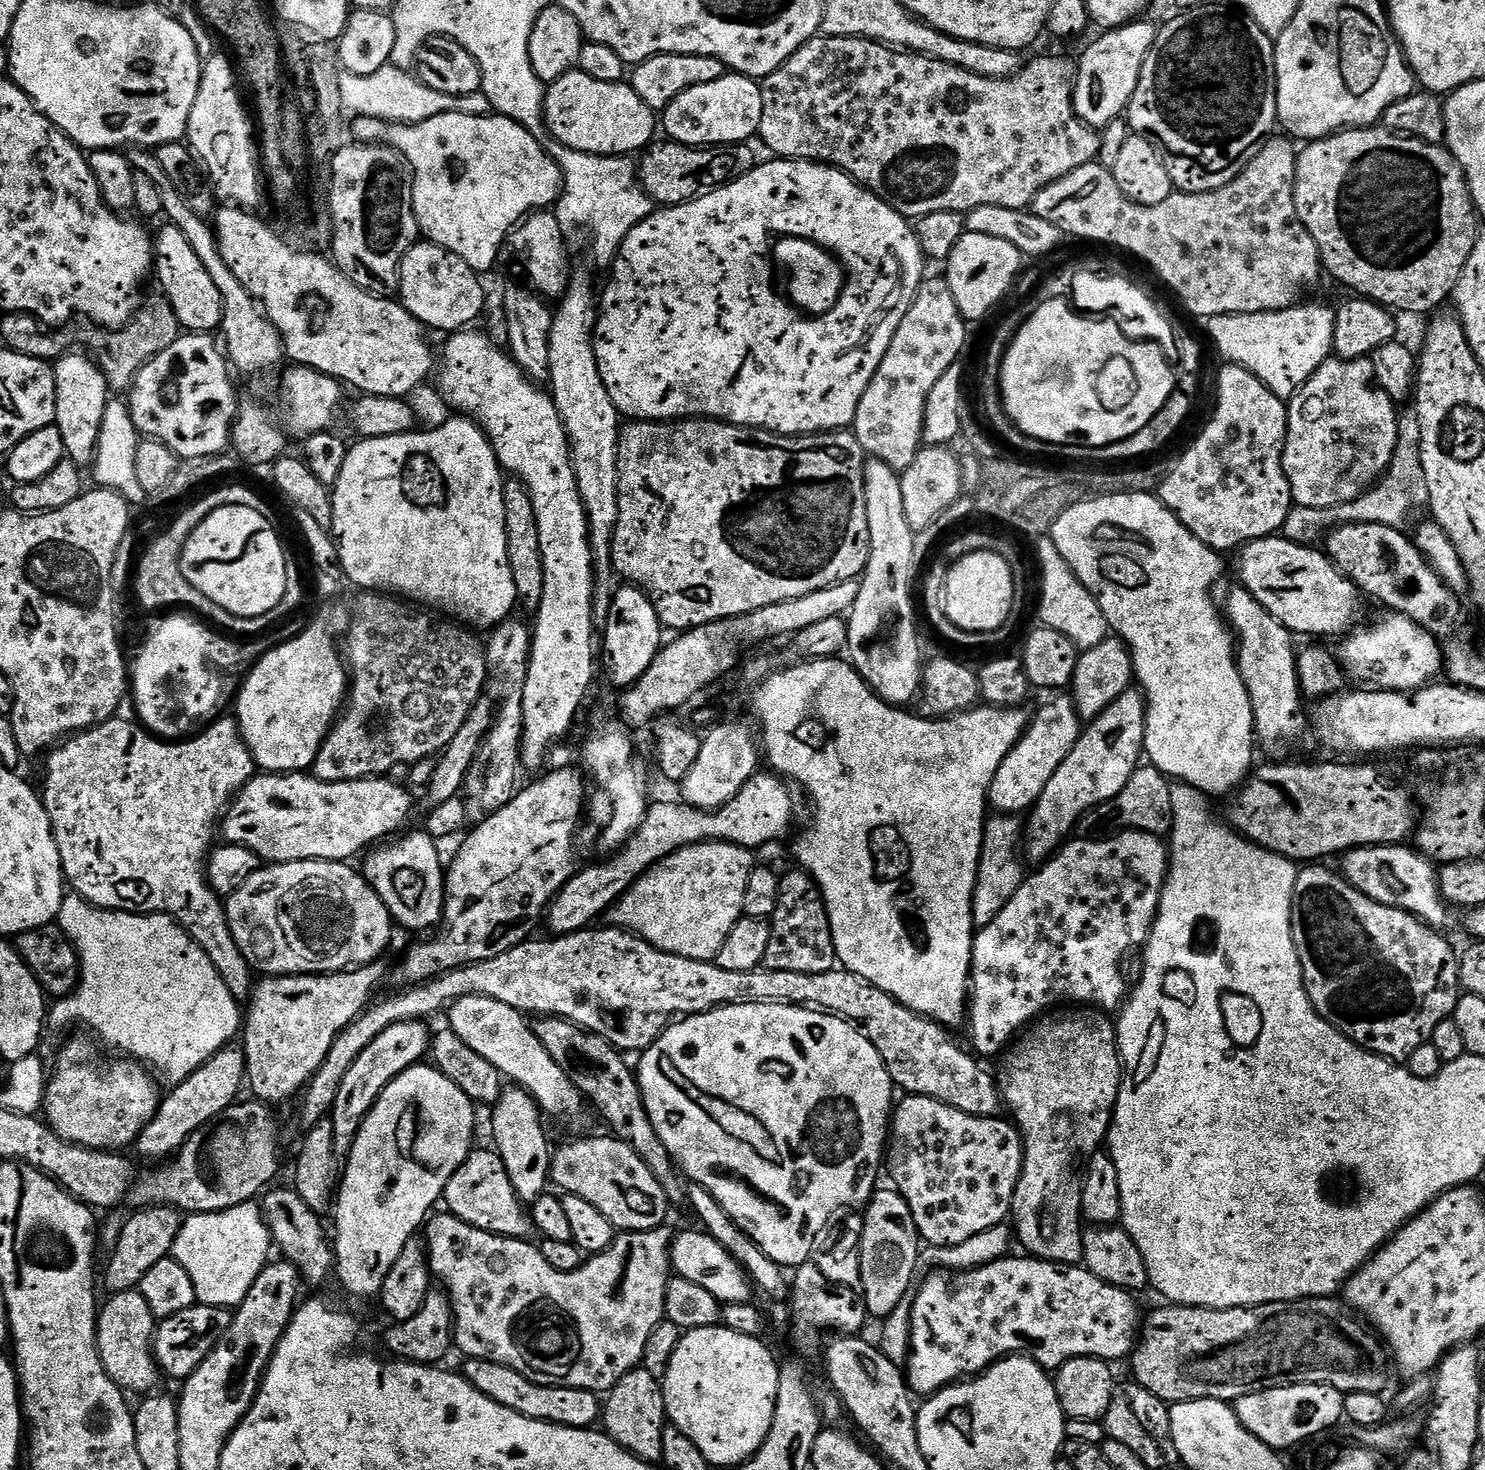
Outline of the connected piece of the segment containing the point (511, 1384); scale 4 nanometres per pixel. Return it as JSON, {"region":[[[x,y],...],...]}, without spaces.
{"region":[[[468,1358],[463,1361],[462,1375],[486,1398],[498,1402],[498,1406],[506,1406],[526,1418],[545,1420],[567,1428],[592,1428],[601,1419],[602,1400],[597,1393],[587,1392],[581,1388],[563,1388],[562,1386],[542,1386],[530,1382],[518,1370],[495,1364],[482,1358]]]}

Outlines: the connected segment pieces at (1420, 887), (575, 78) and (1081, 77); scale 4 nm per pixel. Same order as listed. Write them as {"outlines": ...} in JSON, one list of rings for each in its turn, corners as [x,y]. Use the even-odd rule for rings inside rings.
{"outlines":[[[[1399,844],[1354,848],[1350,852],[1343,853],[1342,875],[1362,894],[1374,898],[1374,902],[1401,908],[1411,916],[1423,920],[1431,928],[1443,929],[1442,926],[1448,920],[1450,908],[1444,903],[1444,897],[1440,895],[1437,865],[1427,860],[1425,856],[1421,856],[1419,851],[1409,848]]],[[[573,70],[547,85],[544,94],[544,124],[548,133],[570,150],[590,155],[627,157],[653,143],[658,116],[627,83],[598,82],[590,74]]],[[[1137,18],[1121,28],[1110,28],[1099,33],[1100,37],[1078,56],[1076,85],[1072,91],[1072,105],[1078,118],[1090,128],[1103,130],[1110,122],[1125,115],[1132,101],[1138,78],[1142,74],[1144,59],[1156,41],[1157,25],[1145,18]]]]}

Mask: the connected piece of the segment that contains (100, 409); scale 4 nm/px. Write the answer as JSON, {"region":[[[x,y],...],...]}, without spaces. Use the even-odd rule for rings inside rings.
{"region":[[[65,354],[55,361],[56,369],[56,423],[64,439],[64,450],[67,459],[87,466],[96,458],[96,443],[102,430],[102,418],[106,414],[106,406],[110,399],[108,379],[100,365],[91,355],[71,356]]]}

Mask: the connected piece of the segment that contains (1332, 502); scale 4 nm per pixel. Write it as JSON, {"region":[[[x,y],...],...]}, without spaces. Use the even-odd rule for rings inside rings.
{"region":[[[1330,358],[1287,401],[1288,433],[1282,454],[1282,466],[1290,482],[1295,506],[1329,508],[1354,502],[1380,483],[1391,469],[1400,433],[1398,405],[1378,386],[1371,359],[1342,360]]]}

